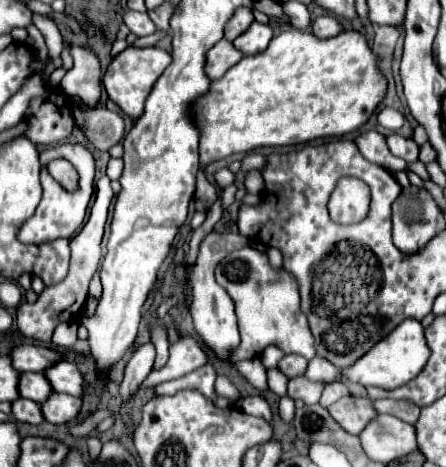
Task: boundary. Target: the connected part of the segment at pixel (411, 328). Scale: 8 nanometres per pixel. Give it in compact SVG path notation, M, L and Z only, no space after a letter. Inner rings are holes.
M402 321L390 335L386 335L382 341L376 343L376 349L370 349L364 357L360 357L352 367L344 369L342 373L364 387L382 387L382 389L396 389L408 379L414 379L430 359L430 347L424 339L424 327L420 321Z

